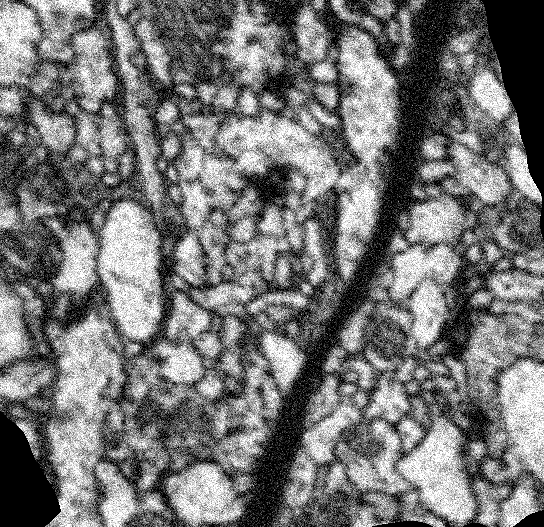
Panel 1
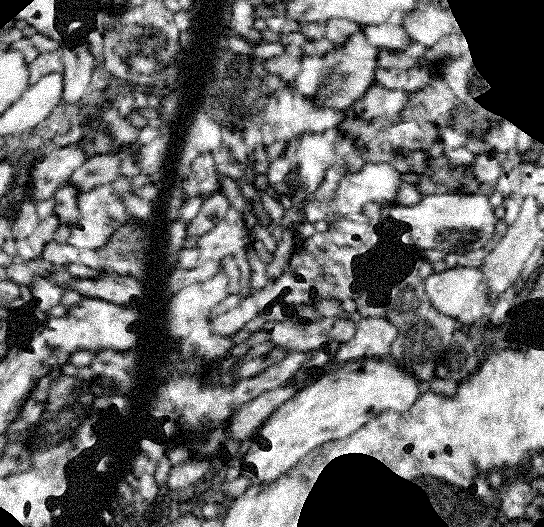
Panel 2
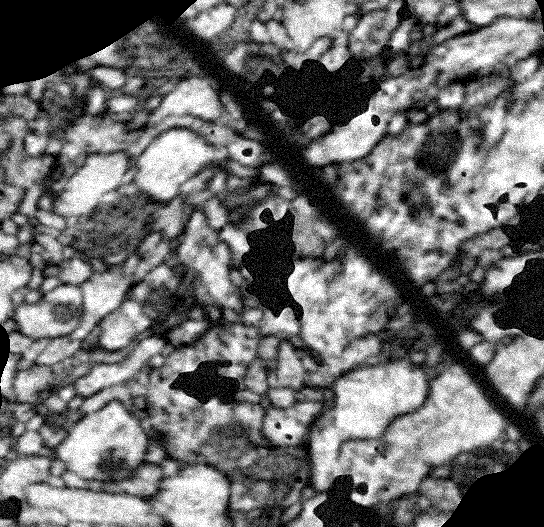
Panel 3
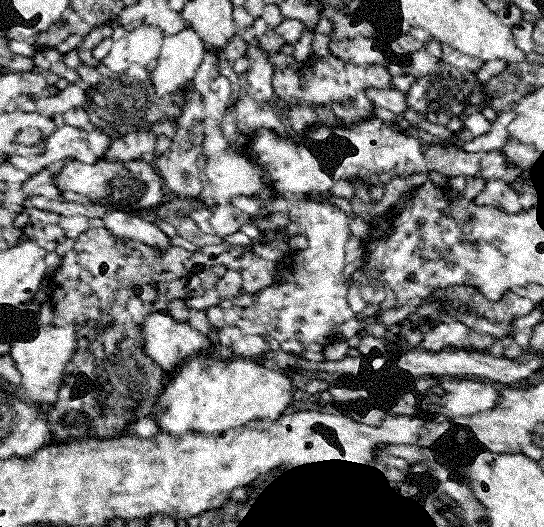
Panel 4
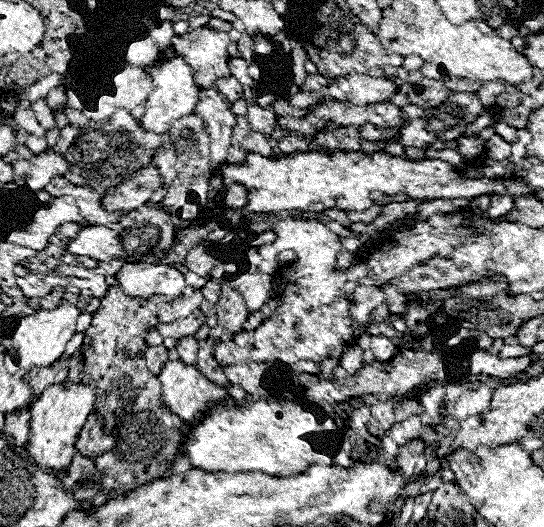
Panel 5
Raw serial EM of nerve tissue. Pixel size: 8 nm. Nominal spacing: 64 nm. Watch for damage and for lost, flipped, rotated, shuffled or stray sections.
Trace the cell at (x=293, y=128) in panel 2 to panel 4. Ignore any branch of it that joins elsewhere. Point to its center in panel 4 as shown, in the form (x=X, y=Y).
(x=69, y=143)

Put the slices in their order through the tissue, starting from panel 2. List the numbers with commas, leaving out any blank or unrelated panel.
2, 3, 4, 5, 1

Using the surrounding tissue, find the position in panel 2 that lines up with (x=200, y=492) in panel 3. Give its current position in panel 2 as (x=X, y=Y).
(x=452, y=292)

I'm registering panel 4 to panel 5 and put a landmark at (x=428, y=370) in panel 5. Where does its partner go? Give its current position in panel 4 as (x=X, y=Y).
(x=419, y=364)

